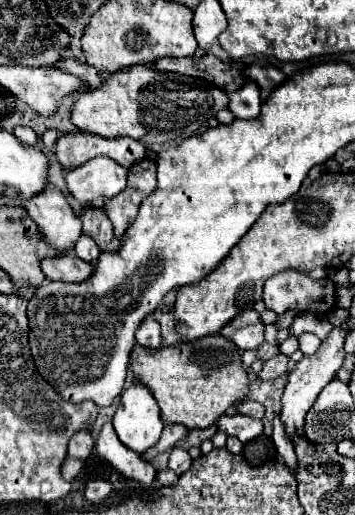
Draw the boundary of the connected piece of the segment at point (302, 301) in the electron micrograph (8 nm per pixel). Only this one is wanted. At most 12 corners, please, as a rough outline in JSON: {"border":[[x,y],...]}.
{"border":[[287,269],[265,281],[267,309],[325,315],[331,279]]}

